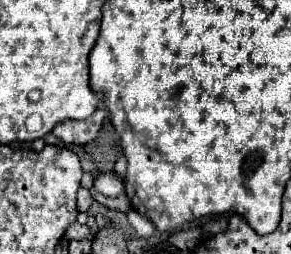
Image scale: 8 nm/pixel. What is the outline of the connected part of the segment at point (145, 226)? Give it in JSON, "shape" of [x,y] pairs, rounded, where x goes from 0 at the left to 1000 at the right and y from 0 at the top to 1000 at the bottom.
{"shape":[[[460,823],[440,831],[436,862],[447,886],[460,894],[460,909],[467,909],[481,933],[515,933],[515,925],[529,925],[529,886],[522,886],[502,854],[474,846]]]}

